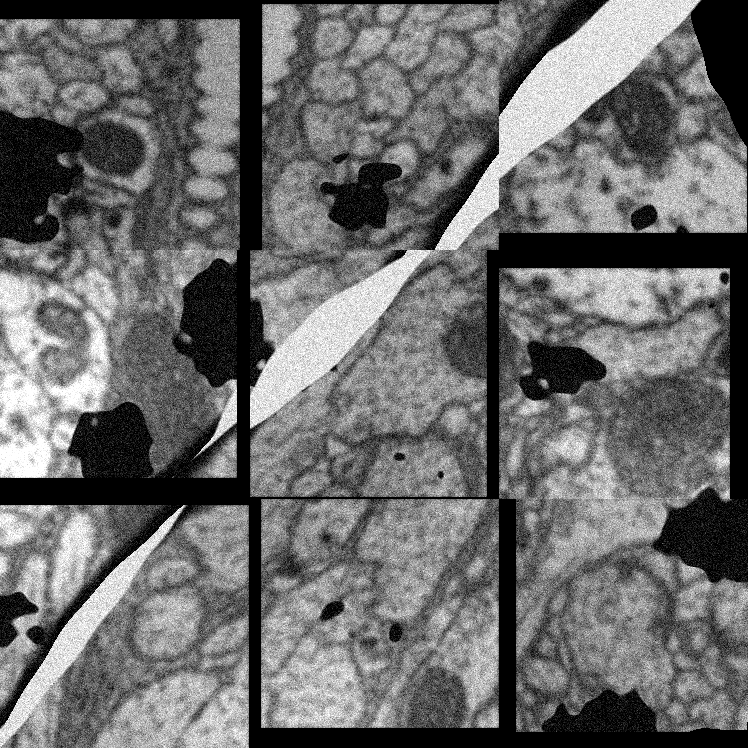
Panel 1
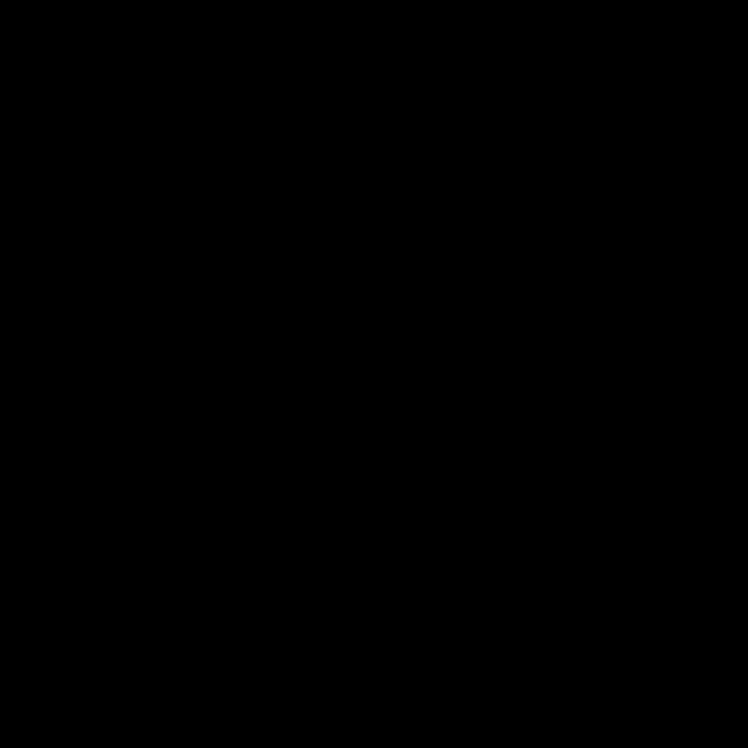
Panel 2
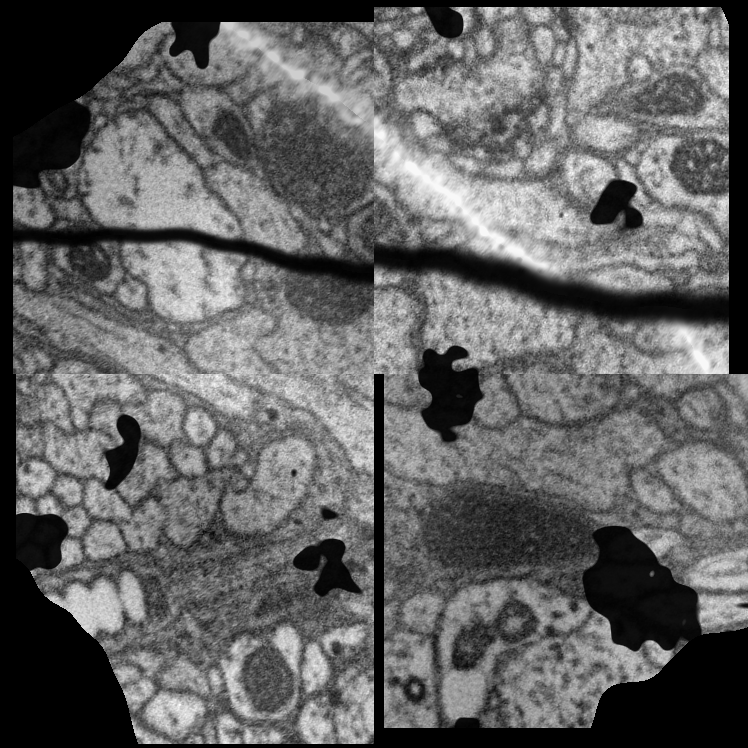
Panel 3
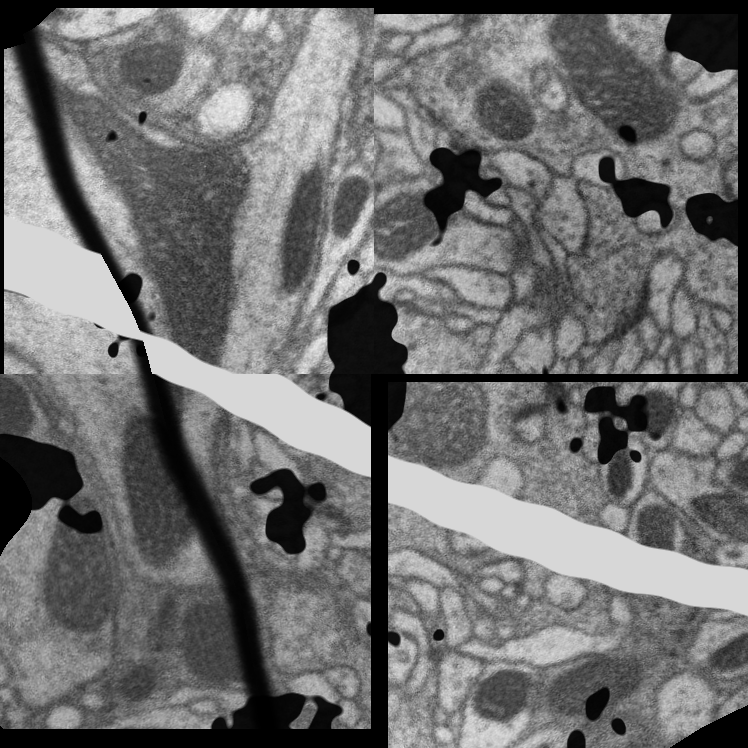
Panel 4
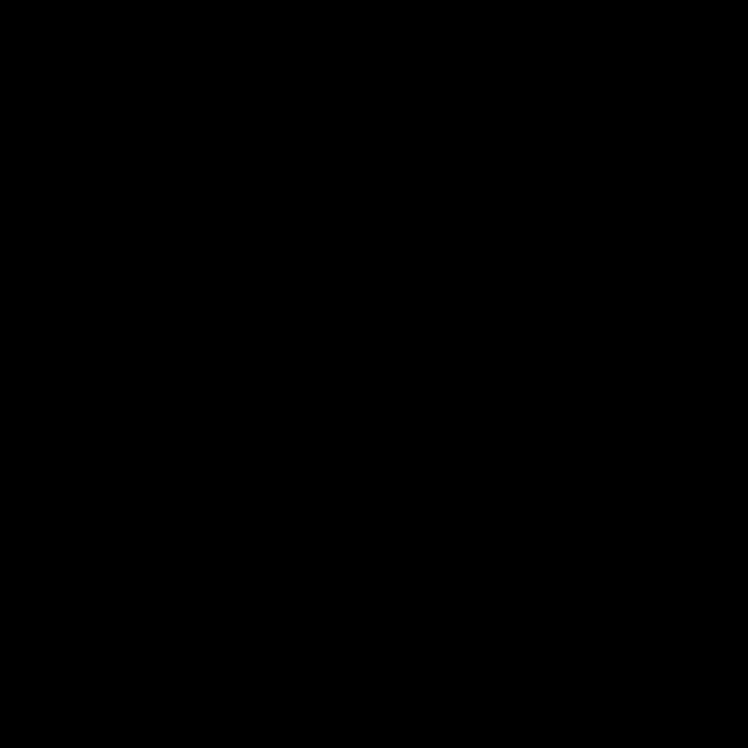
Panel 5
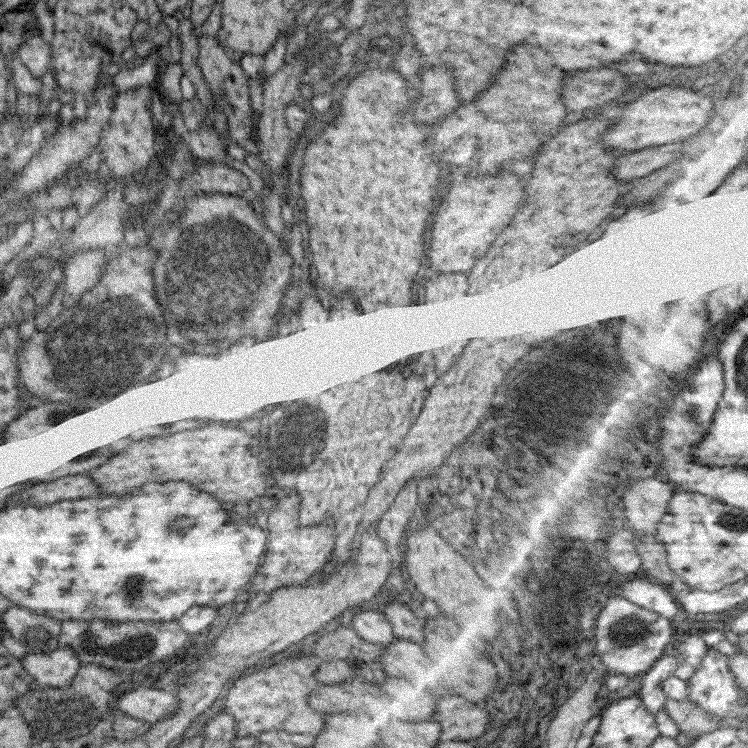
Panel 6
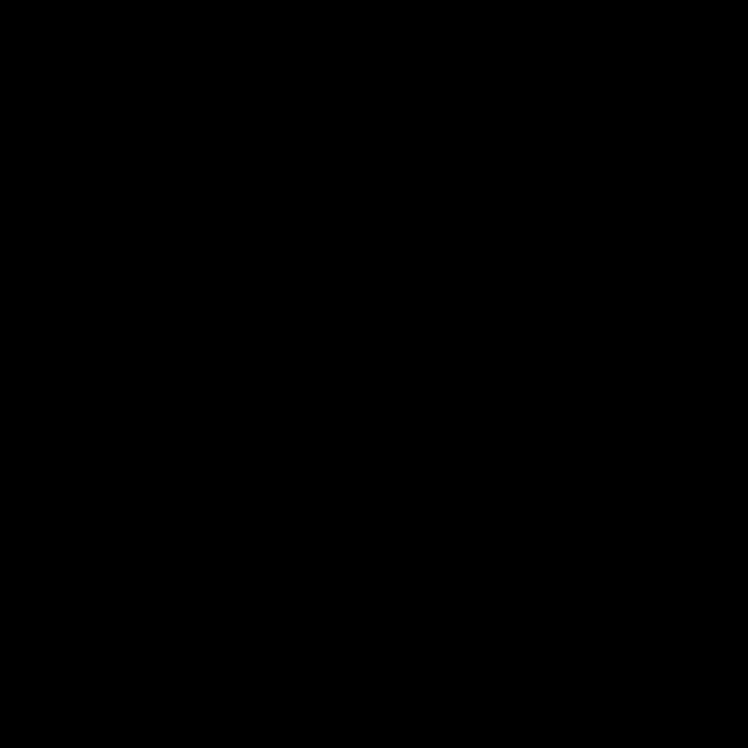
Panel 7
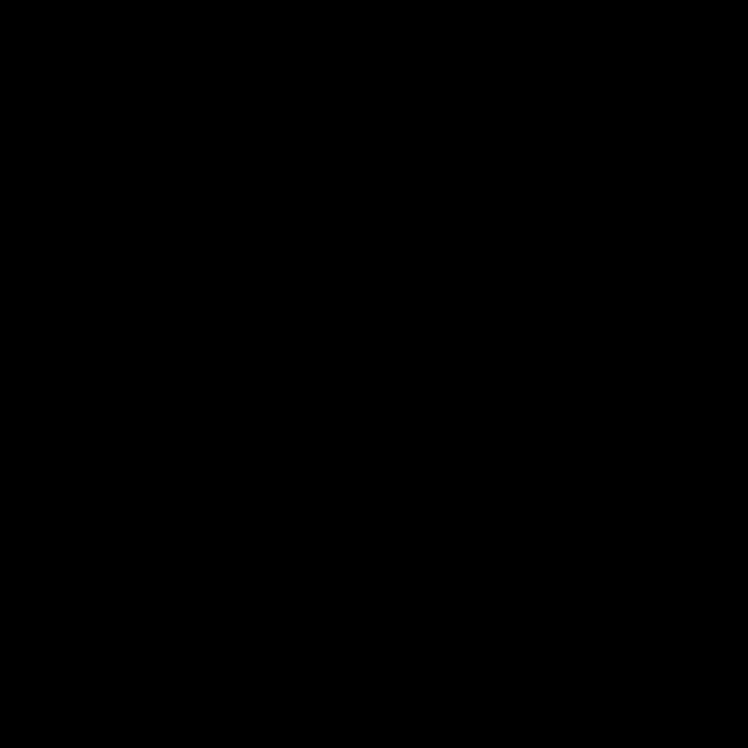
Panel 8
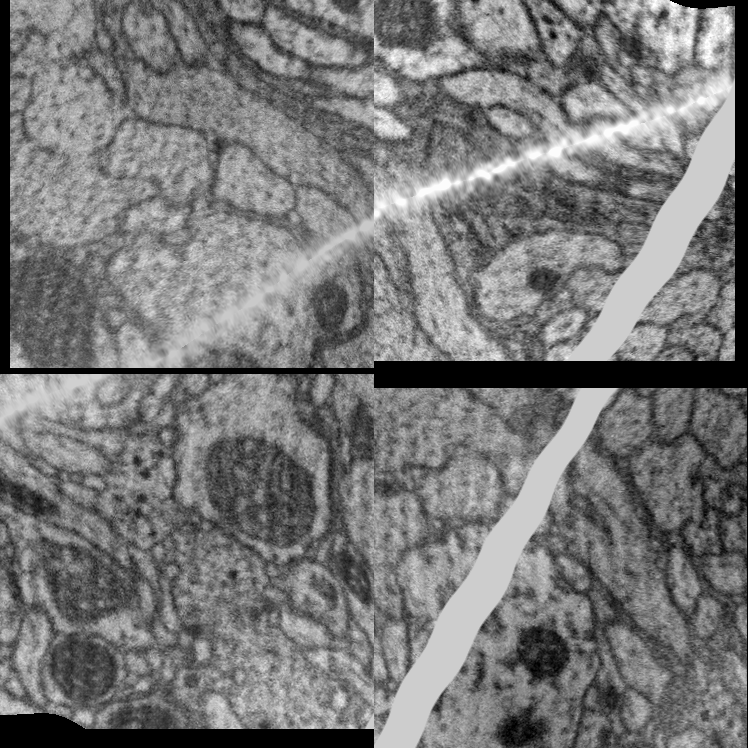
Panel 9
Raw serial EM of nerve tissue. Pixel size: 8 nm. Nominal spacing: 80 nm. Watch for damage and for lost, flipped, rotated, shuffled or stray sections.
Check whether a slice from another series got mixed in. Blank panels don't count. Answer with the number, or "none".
4

